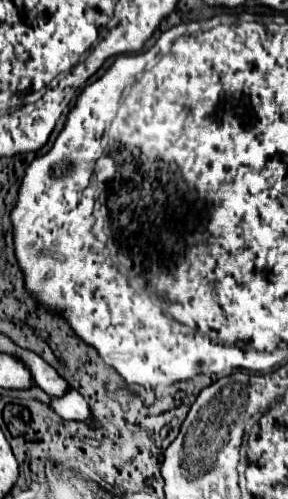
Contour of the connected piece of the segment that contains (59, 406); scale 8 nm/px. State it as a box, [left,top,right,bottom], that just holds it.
[50,389,90,423]

